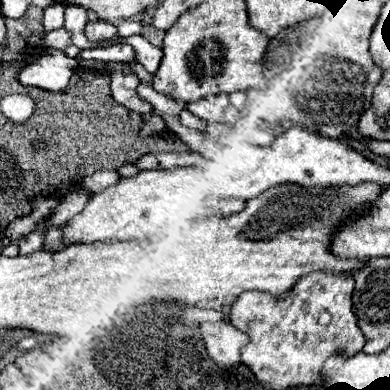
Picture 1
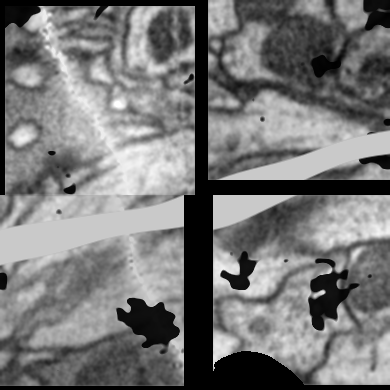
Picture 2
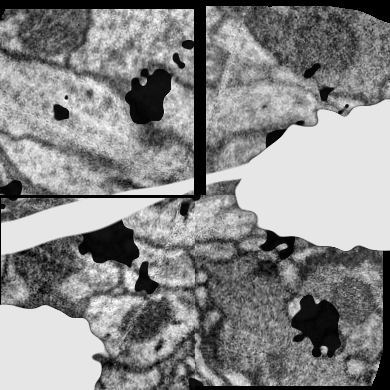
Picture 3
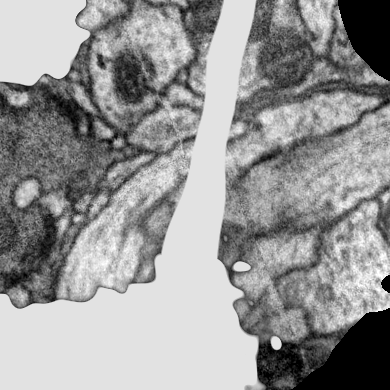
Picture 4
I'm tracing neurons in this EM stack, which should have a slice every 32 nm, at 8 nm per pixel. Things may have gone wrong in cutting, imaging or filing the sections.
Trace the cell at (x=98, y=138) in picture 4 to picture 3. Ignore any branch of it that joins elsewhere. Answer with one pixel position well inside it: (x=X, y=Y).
(x=171, y=268)

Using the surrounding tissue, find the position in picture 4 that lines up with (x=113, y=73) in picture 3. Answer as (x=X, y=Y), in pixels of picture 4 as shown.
(x=339, y=226)

